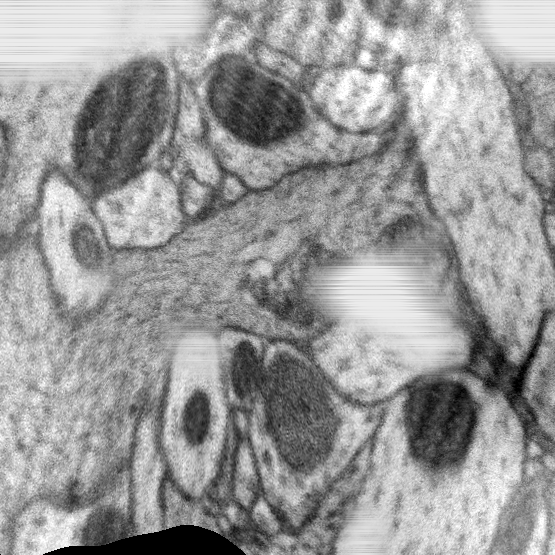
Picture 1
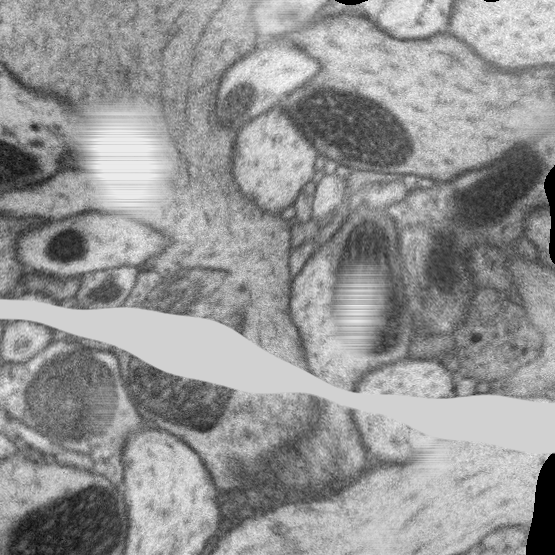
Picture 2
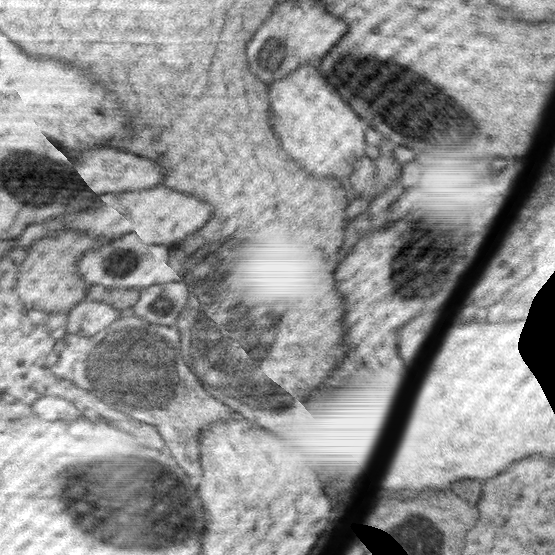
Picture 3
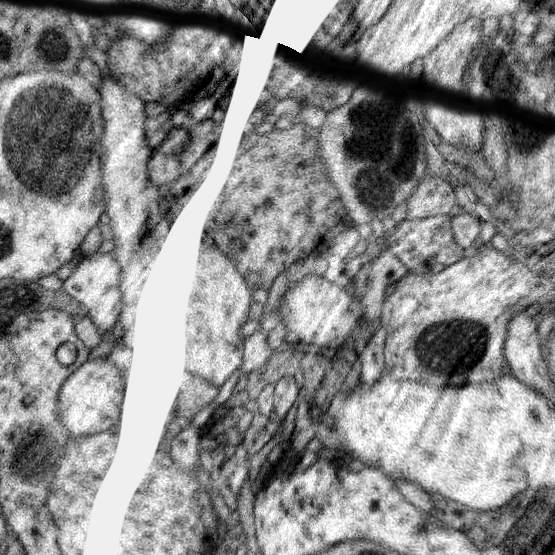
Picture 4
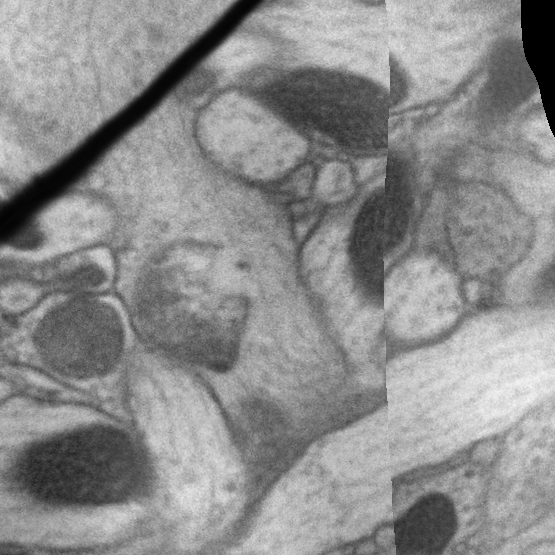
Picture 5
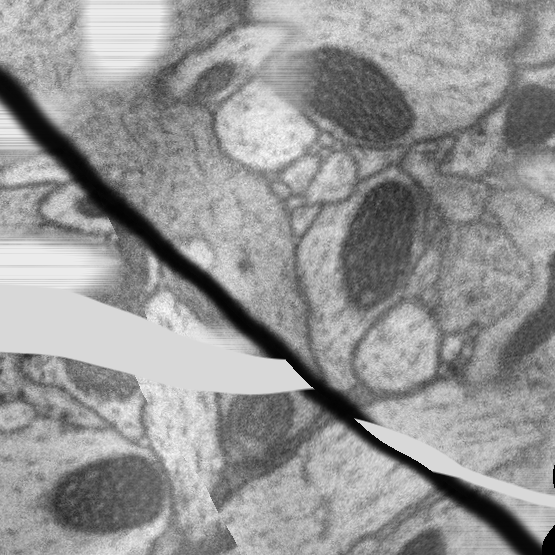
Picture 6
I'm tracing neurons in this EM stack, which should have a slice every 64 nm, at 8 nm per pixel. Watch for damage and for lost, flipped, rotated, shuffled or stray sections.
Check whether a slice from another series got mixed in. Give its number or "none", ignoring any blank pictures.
4

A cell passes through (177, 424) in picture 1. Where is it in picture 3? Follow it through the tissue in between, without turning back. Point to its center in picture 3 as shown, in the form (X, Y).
(162, 216)

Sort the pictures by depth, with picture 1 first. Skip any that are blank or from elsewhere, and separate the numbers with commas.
1, 6, 5, 2, 3

